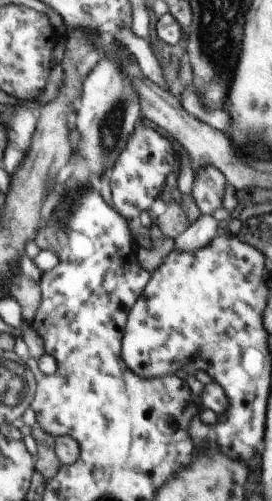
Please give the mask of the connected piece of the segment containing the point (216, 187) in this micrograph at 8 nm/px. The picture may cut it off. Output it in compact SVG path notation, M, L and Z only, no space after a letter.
M213 165L200 167L195 173L191 194L202 214L212 214L222 207L226 185L225 175Z

